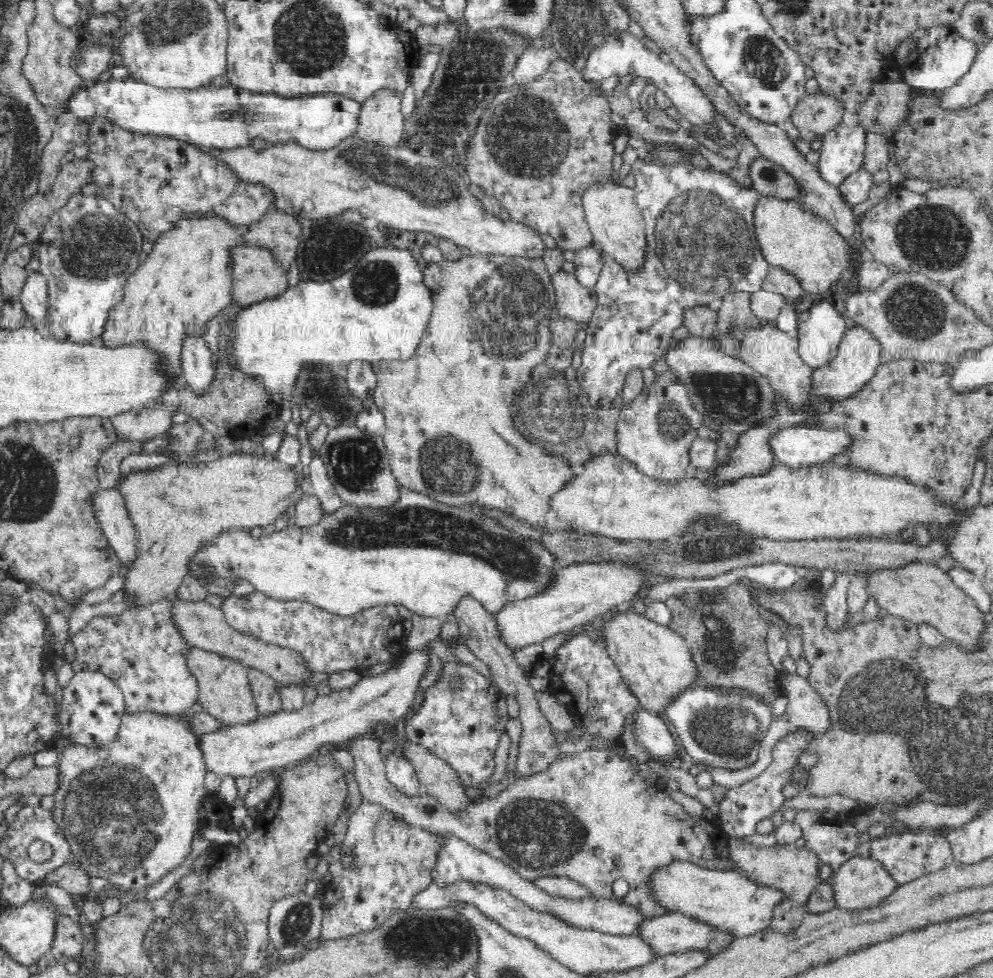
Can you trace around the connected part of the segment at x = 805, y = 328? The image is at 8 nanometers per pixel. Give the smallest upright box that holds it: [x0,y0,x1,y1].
[796,300,850,370]

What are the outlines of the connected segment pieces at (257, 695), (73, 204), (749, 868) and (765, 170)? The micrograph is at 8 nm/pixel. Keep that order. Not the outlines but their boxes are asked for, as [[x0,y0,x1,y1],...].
[[249,670,283,716],[38,181,143,344],[729,837,823,904],[748,157,804,200]]

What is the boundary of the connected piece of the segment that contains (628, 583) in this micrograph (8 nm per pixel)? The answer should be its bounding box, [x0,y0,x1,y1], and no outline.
[493,562,644,650]

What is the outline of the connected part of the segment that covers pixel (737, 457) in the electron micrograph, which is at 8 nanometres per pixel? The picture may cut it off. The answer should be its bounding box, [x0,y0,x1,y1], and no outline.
[708,394,811,481]

